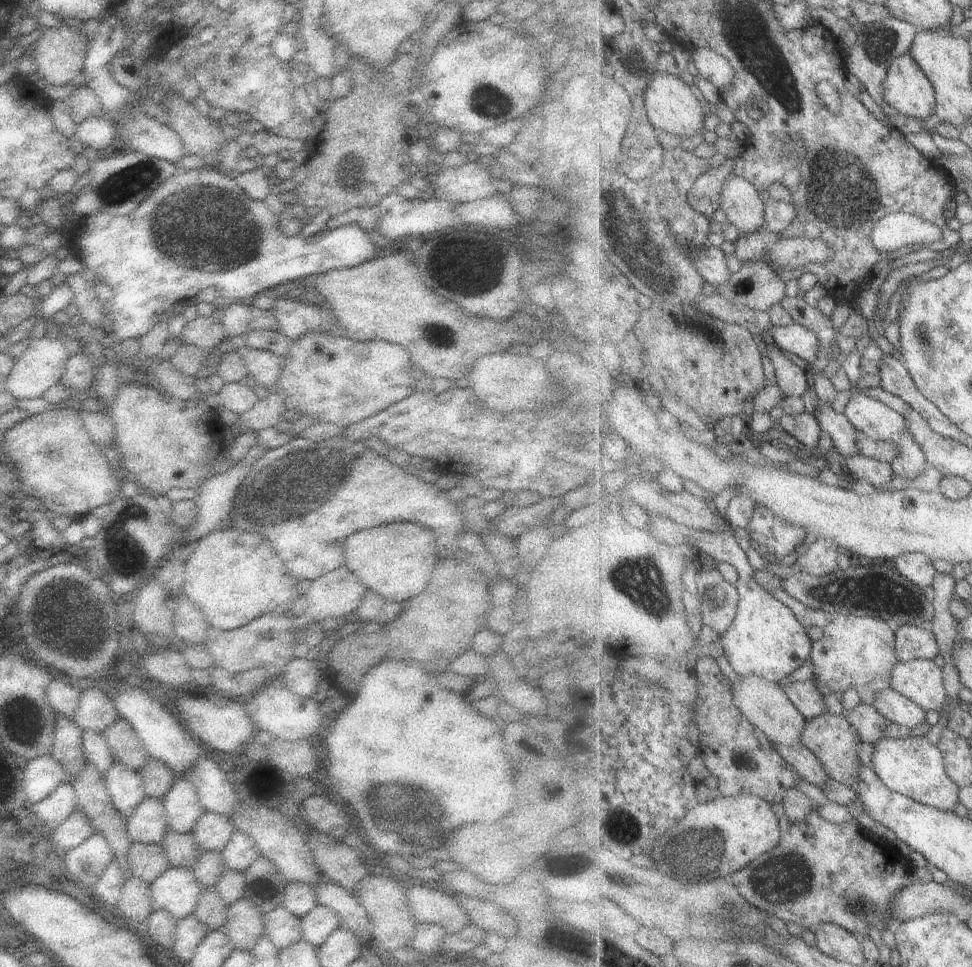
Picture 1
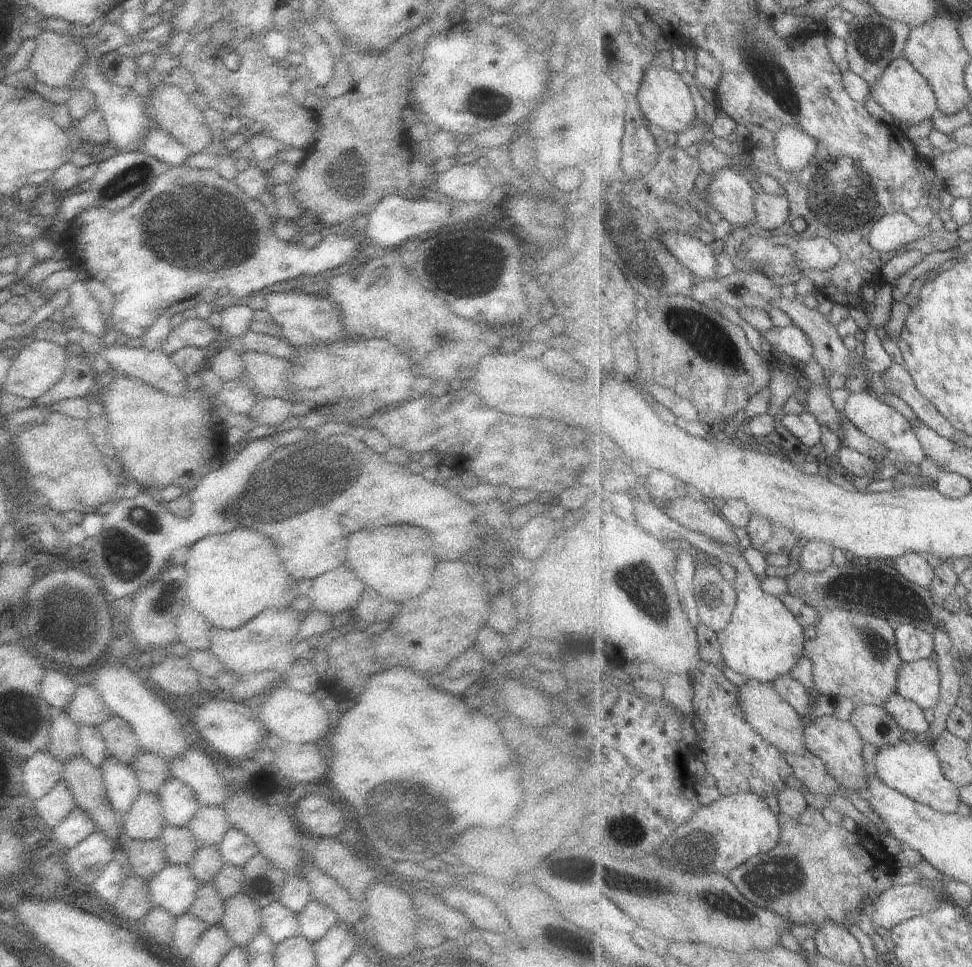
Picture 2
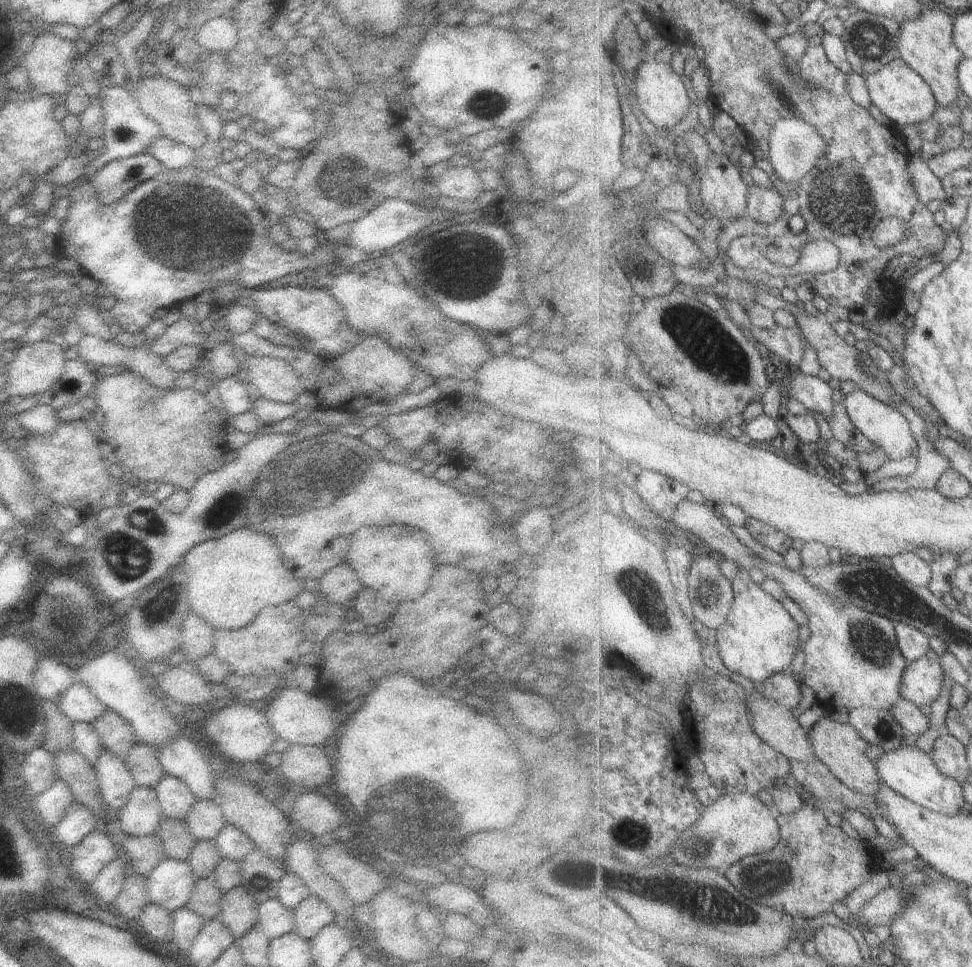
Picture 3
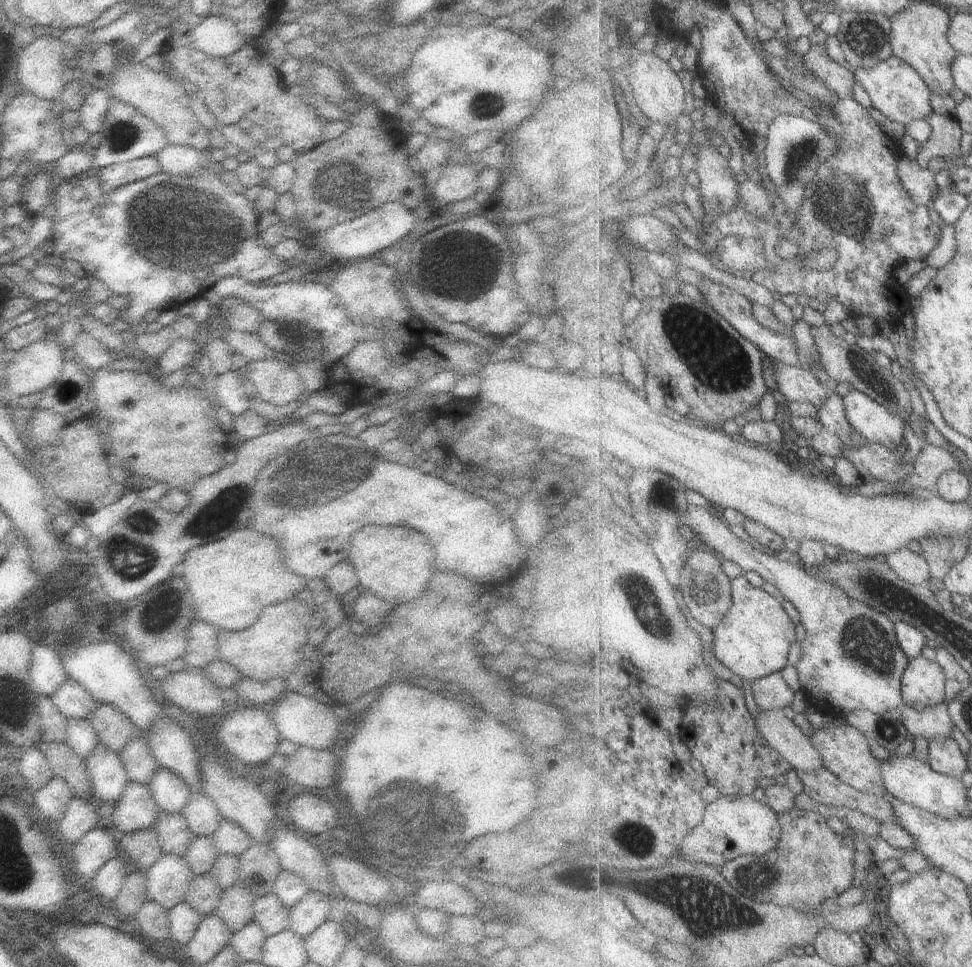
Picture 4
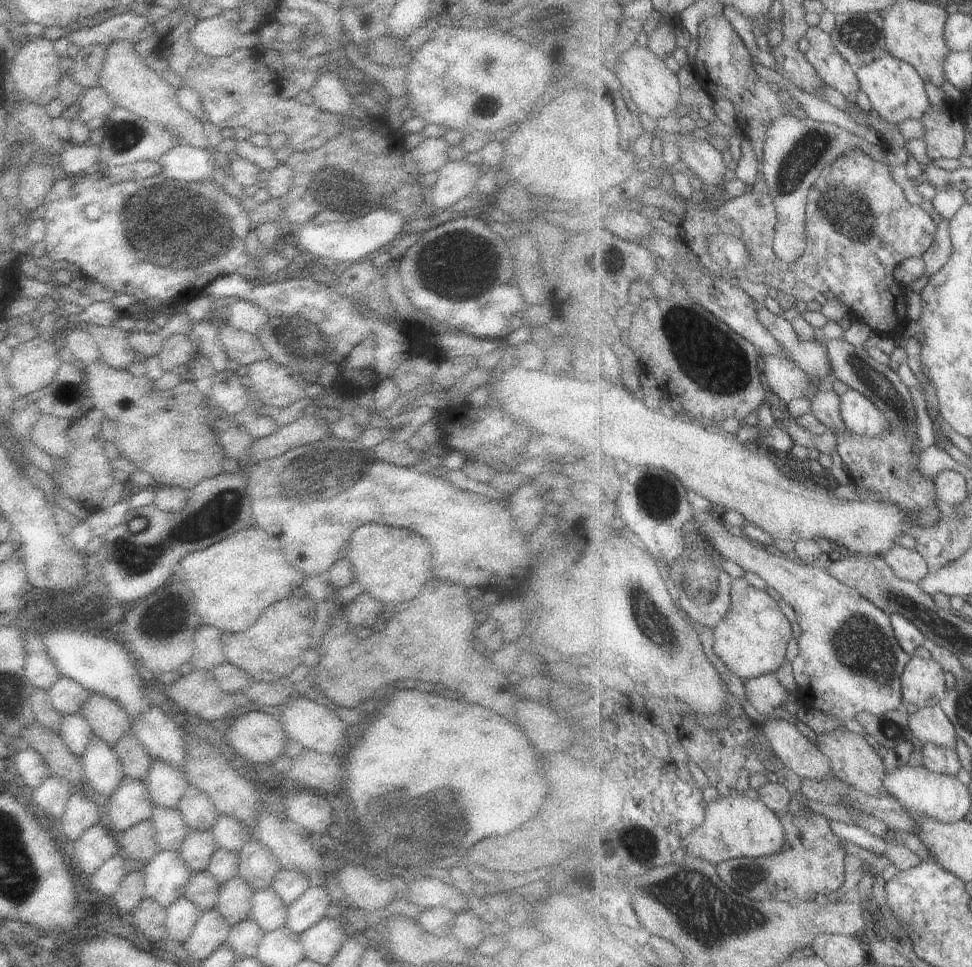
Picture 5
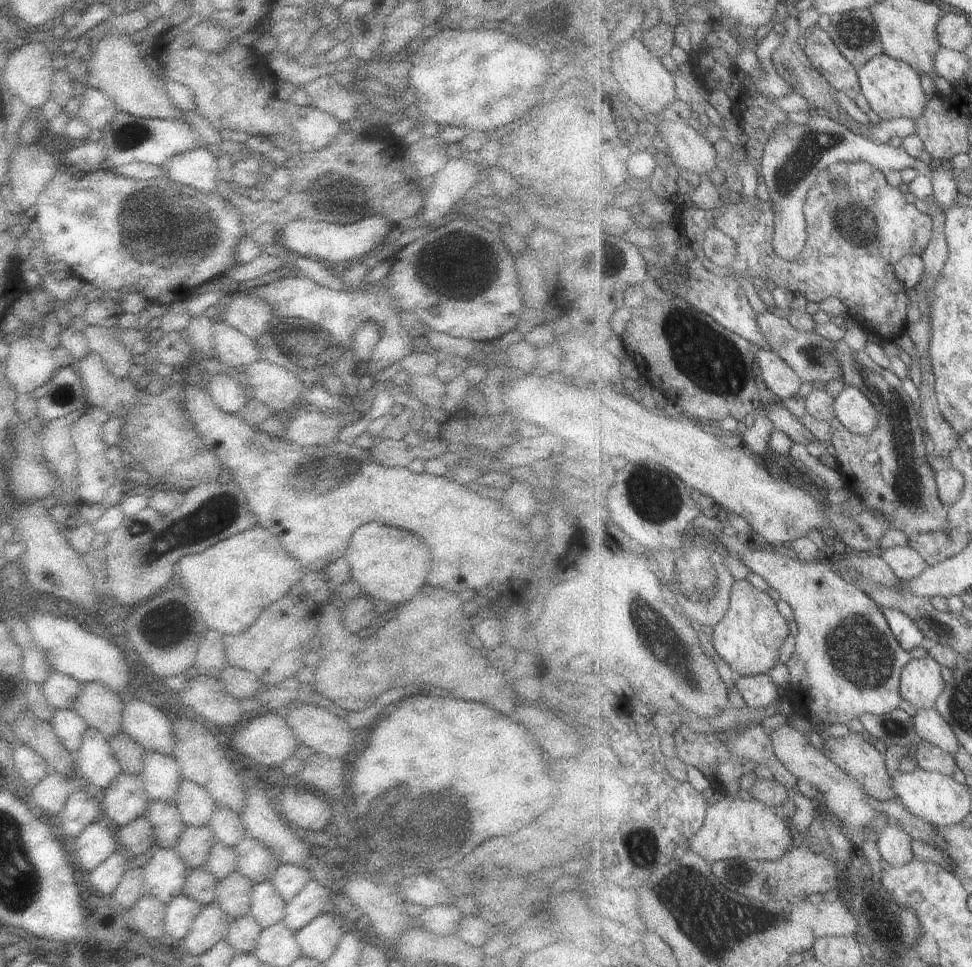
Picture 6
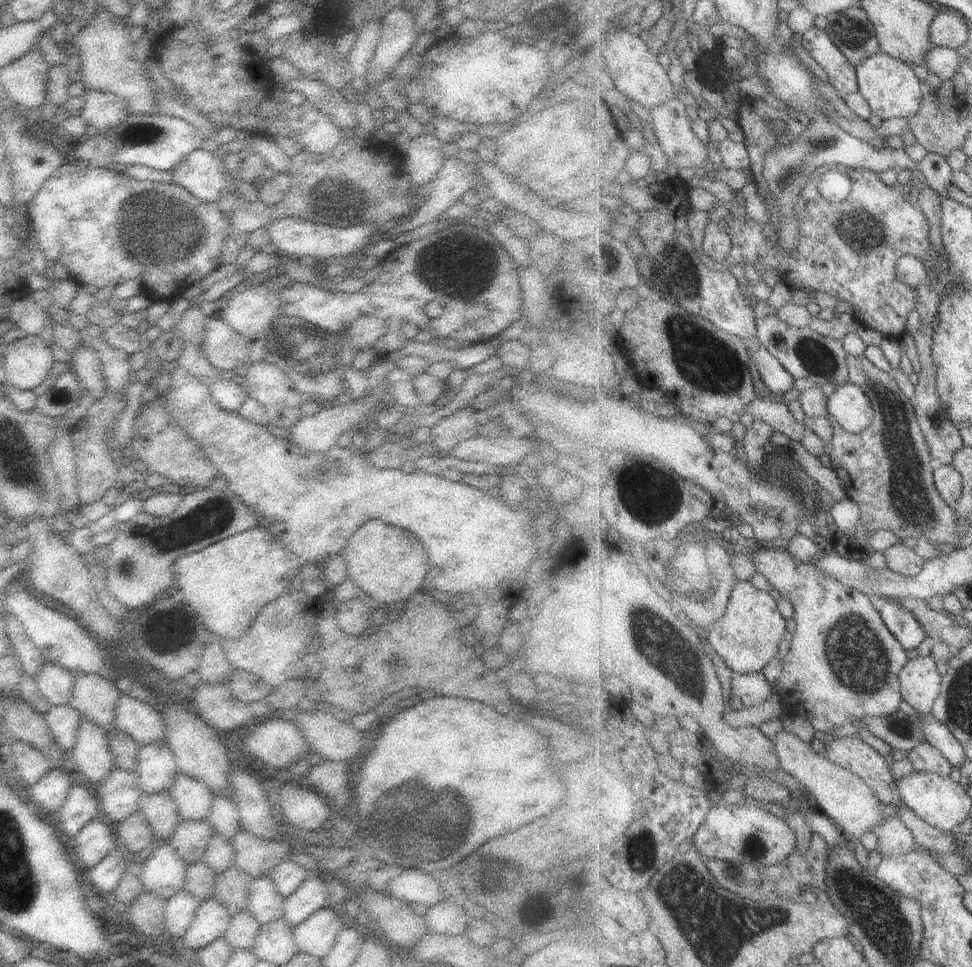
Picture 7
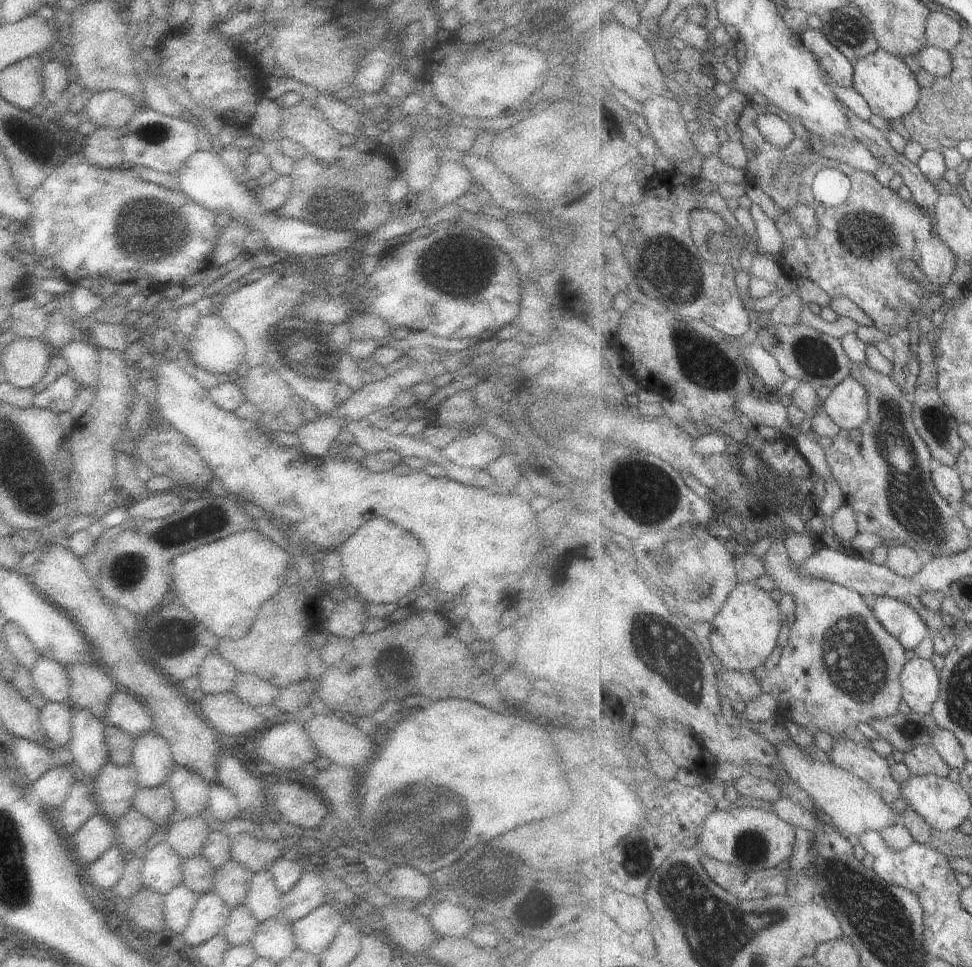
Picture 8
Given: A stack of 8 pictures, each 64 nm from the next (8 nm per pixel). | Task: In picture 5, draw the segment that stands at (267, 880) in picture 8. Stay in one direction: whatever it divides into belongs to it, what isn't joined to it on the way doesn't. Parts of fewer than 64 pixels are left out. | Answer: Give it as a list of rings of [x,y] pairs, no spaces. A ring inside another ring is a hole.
[[[271,887],[254,891],[252,894],[250,916],[253,916],[253,920],[263,932],[285,926],[287,909]]]

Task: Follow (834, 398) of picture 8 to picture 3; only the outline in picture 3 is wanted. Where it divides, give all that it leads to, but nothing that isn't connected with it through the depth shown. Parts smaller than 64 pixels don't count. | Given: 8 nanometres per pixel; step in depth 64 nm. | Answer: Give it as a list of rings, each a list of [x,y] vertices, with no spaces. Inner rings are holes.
[[[857,388],[857,390],[849,393],[845,396],[843,403],[846,411],[852,420],[852,423],[861,431],[869,440],[872,440],[877,446],[881,447],[893,460],[901,460],[906,456],[913,456],[917,454],[917,459],[920,456],[920,446],[916,438],[916,431],[910,427],[910,420],[906,419],[906,416],[897,408],[876,399],[873,395],[869,394],[863,389]]]

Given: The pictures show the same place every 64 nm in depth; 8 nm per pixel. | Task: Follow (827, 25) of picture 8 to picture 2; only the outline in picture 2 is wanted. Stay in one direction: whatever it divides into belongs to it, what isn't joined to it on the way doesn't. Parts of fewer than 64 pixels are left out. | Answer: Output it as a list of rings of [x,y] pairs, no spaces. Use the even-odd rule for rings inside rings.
[[[879,14],[871,16],[854,16],[848,24],[850,31],[849,36],[845,38],[848,43],[848,60],[850,71],[861,76],[869,89],[875,86],[875,82],[883,76],[883,72],[903,55],[905,44],[911,34],[911,25],[903,22],[883,17]]]

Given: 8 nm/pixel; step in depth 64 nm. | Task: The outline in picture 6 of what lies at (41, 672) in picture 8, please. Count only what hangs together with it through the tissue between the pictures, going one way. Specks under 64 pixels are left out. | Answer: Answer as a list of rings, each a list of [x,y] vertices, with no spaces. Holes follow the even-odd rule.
[[[52,668],[40,687],[53,708],[71,710],[80,693],[80,686],[74,678]]]

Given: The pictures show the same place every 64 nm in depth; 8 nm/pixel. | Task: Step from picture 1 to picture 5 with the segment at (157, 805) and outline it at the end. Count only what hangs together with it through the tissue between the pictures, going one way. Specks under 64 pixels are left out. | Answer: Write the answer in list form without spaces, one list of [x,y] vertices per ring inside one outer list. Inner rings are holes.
[[[125,775],[105,804],[104,811],[111,818],[110,828],[118,835],[134,824],[150,822],[153,807],[146,783]]]

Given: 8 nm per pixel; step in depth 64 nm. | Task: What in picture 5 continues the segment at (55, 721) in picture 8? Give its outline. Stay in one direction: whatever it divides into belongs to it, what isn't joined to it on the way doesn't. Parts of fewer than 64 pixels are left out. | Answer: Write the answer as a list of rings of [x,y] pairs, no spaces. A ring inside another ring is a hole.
[[[60,714],[60,737],[75,756],[81,757],[94,734],[83,715]]]

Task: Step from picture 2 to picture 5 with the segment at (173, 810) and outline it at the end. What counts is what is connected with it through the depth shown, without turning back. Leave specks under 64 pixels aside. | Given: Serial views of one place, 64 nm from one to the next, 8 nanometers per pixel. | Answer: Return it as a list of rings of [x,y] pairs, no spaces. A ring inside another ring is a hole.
[[[152,758],[145,783],[152,804],[166,809],[177,807],[188,787],[184,774],[178,768],[155,758]]]

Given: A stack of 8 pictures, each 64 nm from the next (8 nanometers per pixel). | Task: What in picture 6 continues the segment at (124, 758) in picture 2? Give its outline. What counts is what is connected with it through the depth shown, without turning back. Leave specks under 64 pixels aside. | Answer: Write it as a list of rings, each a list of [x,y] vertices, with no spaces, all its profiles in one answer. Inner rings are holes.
[[[101,683],[81,685],[73,710],[105,740],[111,740],[124,730],[122,700]]]

